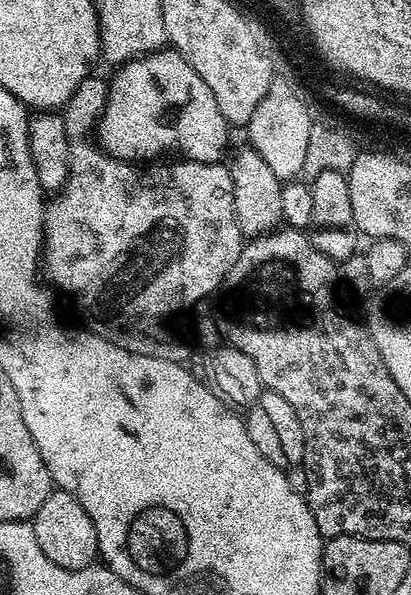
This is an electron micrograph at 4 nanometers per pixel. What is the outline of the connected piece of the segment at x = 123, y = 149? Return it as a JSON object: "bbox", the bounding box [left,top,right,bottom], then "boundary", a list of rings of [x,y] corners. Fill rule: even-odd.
{"bbox":[96,48,227,163],"boundary":[[[163,48],[149,56],[125,63],[113,73],[114,79],[111,77],[108,82],[106,109],[96,130],[101,149],[110,157],[137,163],[139,160],[157,159],[154,158],[157,154],[166,154],[171,150],[174,153],[171,155],[192,162],[216,162],[223,157],[222,153],[227,153],[226,117],[220,108],[216,108],[216,96],[212,96],[208,84],[204,84],[196,68],[192,68],[192,64],[188,64],[186,57],[178,50]]]}

